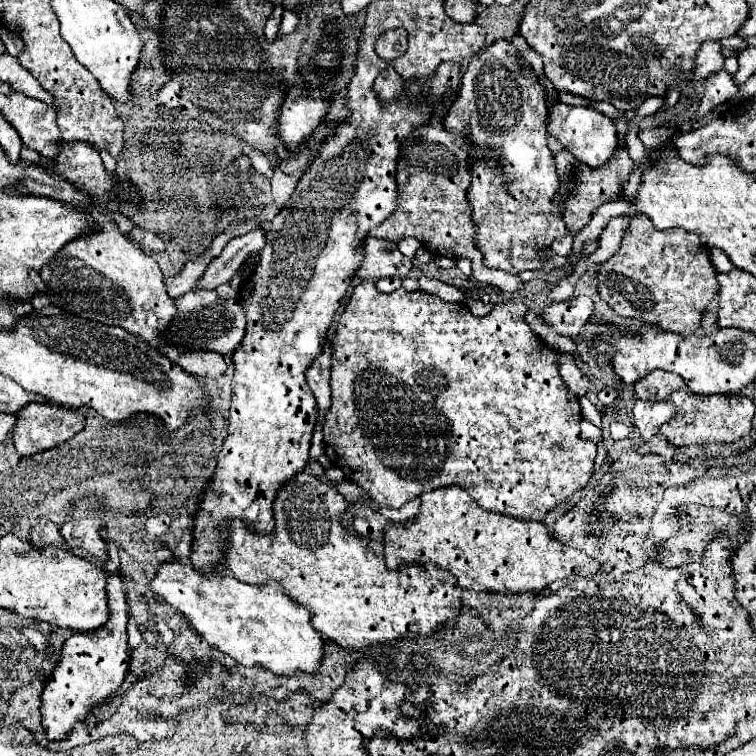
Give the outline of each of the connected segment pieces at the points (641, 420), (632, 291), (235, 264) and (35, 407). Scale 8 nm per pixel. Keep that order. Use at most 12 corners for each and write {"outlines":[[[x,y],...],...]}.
{"outlines":[[[634,403],[634,419],[644,441],[670,421],[670,403]],[[630,217],[596,271],[622,317],[692,335],[716,289],[708,247]],[[262,227],[230,239],[208,265],[200,289],[230,281],[250,253],[262,251]],[[28,403],[12,431],[20,455],[56,447],[84,427],[80,409]]]}

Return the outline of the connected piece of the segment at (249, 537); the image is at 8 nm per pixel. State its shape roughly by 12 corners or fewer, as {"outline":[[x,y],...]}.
{"outline":[[296,473],[264,543],[230,521],[222,561],[278,581],[344,649],[430,635],[460,587],[388,569],[342,525],[348,503]]}

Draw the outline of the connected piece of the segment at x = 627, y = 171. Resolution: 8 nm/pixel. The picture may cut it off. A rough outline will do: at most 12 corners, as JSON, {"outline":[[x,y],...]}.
{"outline":[[618,135],[606,165],[580,163],[552,205],[570,233],[622,195],[640,161]]}

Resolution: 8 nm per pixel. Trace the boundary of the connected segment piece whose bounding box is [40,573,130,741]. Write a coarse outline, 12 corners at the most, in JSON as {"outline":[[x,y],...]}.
{"outline":[[108,573],[108,621],[74,633],[42,691],[64,739],[126,677],[128,603]]}

